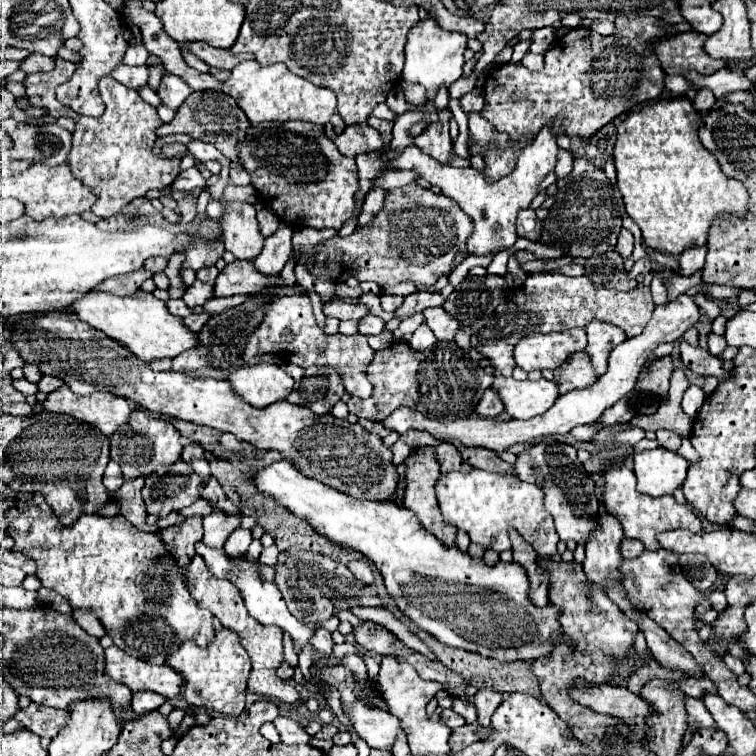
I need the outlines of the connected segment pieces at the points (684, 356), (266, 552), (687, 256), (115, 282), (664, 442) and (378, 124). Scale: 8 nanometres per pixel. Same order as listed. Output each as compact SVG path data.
M685 340L679 342L679 348L681 348L681 360L683 360L683 364L689 370L693 370L695 374L699 374L699 376L717 376L719 380L729 376L729 372L721 368L721 360L711 356L707 350L693 348Z
M269 546L269 548L263 548L263 552L259 556L259 562L267 564L267 566L275 566L277 564L277 556L279 556L279 550L275 546Z
M699 246L699 248L687 248L681 254L681 276L691 276L695 272L699 272L705 264L705 254L707 254L707 246Z
M141 268L141 270L135 270L133 274L125 274L125 276L117 276L117 278L109 278L105 282L101 282L99 286L95 286L93 290L101 290L101 292L117 292L117 296L129 296L129 294L135 294L139 290L139 286L151 278L151 272Z
M657 430L657 440L663 448L669 448L671 452L675 452L681 446L681 438L671 430Z
M369 118L369 120L367 120L367 124L369 124L369 126L373 126L373 128L381 134L381 138L383 138L383 142L385 142L385 144L389 144L389 142L391 142L391 138L393 138L393 134L391 134L391 130L393 130L393 122L379 120L379 118Z

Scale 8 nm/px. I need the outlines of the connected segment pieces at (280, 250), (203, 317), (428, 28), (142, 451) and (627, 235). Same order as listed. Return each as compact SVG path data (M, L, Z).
M281 222L277 232L265 238L263 252L253 260L255 268L265 274L281 274L285 262L291 256L291 236L293 236L293 226L287 222Z
M201 312L201 314L191 314L191 316L187 316L185 320L183 320L183 324L191 330L191 332L199 332L203 326L205 326L205 322L211 318L211 314L209 312Z
M427 14L425 20L419 20L413 30L407 34L407 46L405 46L405 68L403 68L403 80L409 84L421 84L427 90L427 102L435 98L437 90L443 84L453 84L463 74L463 52L467 50L467 38L459 32L447 32L443 30L433 14Z
M133 410L129 422L117 432L113 432L109 440L111 440L111 460L121 466L125 480L147 476L159 466L171 466L181 458L183 450L183 440L181 434L175 430L175 426L167 420L151 418L143 410Z
M625 228L619 232L617 252L619 252L623 258L629 258L631 252L633 252L633 234L631 234L629 230L625 230Z

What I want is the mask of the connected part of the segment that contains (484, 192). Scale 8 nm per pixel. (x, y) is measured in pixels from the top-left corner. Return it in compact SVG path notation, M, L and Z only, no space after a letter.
M543 128L537 134L537 138L529 146L525 146L521 158L517 158L515 170L495 184L485 182L485 178L475 168L455 168L449 164L441 164L435 158L421 152L417 146L407 146L397 158L393 158L393 166L397 166L399 170L417 170L419 178L427 180L433 186L439 186L445 196L453 198L461 206L461 210L473 218L475 224L475 230L467 240L469 254L491 254L507 250L515 244L517 212L529 208L533 198L539 194L539 184L555 168L557 152L559 146L553 134L549 132L549 128Z

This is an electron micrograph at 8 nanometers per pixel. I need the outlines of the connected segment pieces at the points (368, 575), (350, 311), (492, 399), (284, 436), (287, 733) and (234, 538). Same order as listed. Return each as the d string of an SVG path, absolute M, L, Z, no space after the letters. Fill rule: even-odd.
M351 560L347 568L353 572L353 576L365 584L373 584L373 570L365 560Z
M331 300L323 306L323 314L339 320L361 320L369 314L369 308L363 304L347 304L341 300Z
M493 388L485 390L485 394L483 394L481 402L477 404L475 412L483 418L493 418L493 416L503 412L503 402L501 402L501 398L497 398L497 392Z
M51 312L45 316L21 316L19 330L13 334L13 346L29 364L37 364L43 374L59 376L77 396L109 390L133 400L145 410L209 426L219 432L231 432L237 440L249 442L259 450L277 450L283 460L289 460L305 476L317 478L353 498L397 502L399 474L391 460L391 448L361 424L349 424L333 414L317 416L287 400L279 400L267 408L253 408L227 380L189 378L173 370L153 372L147 362L141 362L133 352L103 332L89 328L89 324L81 322L75 314Z
M278 716L273 723L281 736L281 742L284 744L308 743L311 738L297 722L292 723L286 717Z
M237 528L237 530L229 536L229 540L225 542L225 552L227 552L229 556L235 556L235 558L237 558L237 556L241 556L243 552L247 552L251 540L253 540L251 530Z

